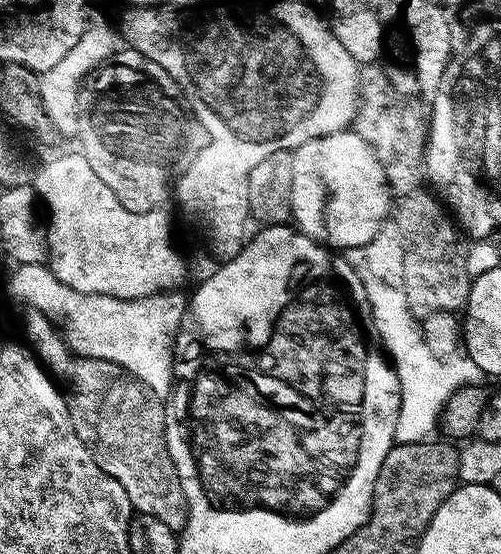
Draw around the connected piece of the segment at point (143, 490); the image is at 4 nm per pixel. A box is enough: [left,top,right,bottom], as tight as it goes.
[68,356,186,530]

